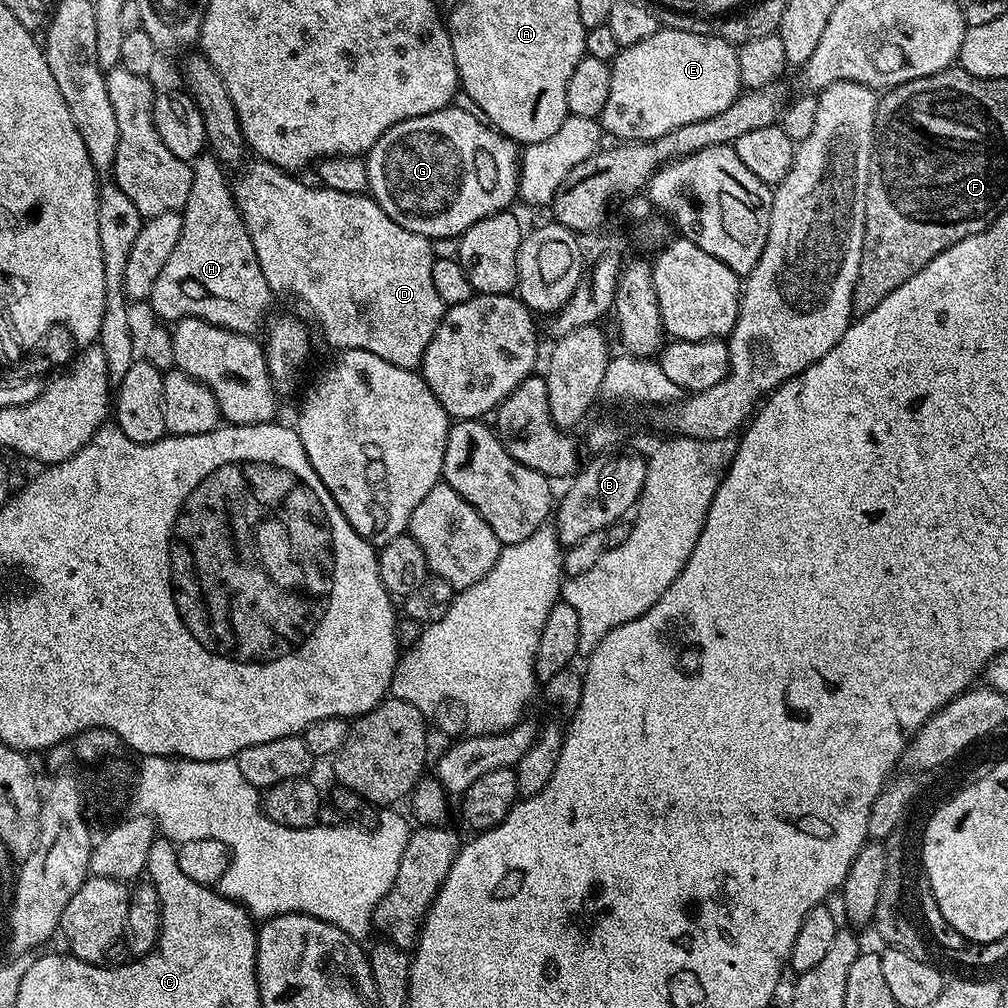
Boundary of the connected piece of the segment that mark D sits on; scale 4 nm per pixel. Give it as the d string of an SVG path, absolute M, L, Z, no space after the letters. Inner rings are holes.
M263 162L249 163L248 172L244 172L240 177L235 177L232 184L232 196L236 199L238 210L246 222L246 230L250 234L250 242L254 242L254 250L258 254L258 266L262 266L262 274L266 282L272 287L273 293L285 292L288 296L293 296L302 307L308 311L309 321L317 320L320 323L320 332L324 335L324 340L328 344L333 344L336 350L345 348L361 348L370 354L378 354L378 358L386 358L394 366L403 368L419 369L420 359L424 357L426 346L430 346L430 338L436 336L436 331L440 325L440 319L444 317L446 305L442 298L438 298L438 290L434 290L434 281L430 270L434 259L434 244L428 237L422 234L414 234L406 230L406 226L398 226L386 210L382 210L379 204L368 194L342 194L342 190L330 190L323 186L311 188L308 184L303 184L293 173L285 172L284 169L265 164Z

